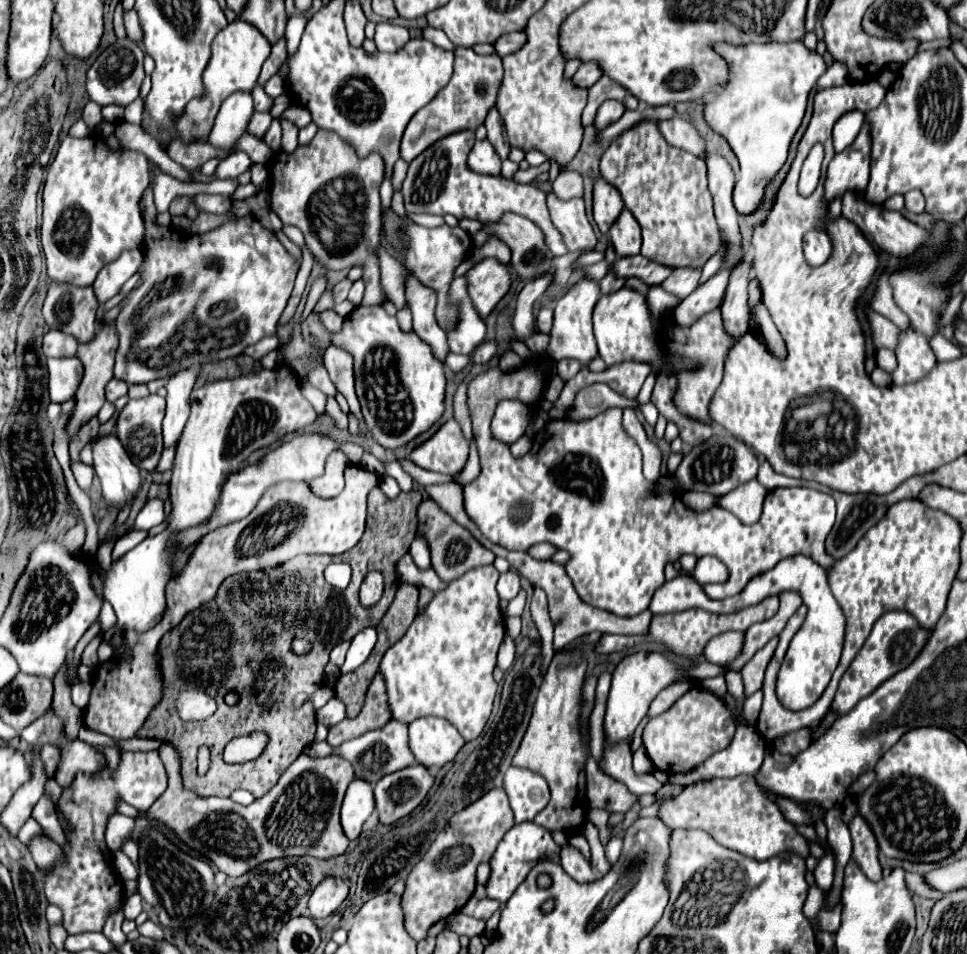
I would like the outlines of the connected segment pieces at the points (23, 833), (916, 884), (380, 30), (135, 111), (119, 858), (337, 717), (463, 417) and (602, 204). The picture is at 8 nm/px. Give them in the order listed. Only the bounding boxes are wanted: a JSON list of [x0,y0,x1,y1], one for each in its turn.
[[18,819,46,847],[906,873,944,901],[374,21,410,53],[124,97,144,123],[112,851,138,881],[316,695,346,727],[454,381,472,441],[592,177,624,235]]

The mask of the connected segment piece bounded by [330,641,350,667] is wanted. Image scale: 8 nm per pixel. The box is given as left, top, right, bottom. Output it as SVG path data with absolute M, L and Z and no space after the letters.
M344 641L344 643L340 643L340 645L336 645L334 649L332 649L332 653L330 653L330 661L332 663L336 663L338 667L342 665L345 661L346 651L348 651L348 647L350 647L350 641Z

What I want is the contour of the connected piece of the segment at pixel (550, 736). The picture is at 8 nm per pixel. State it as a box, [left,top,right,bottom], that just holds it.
[512,653,588,835]

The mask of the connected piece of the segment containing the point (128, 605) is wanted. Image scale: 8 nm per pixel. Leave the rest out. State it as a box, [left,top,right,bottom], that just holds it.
[104,533,170,633]

